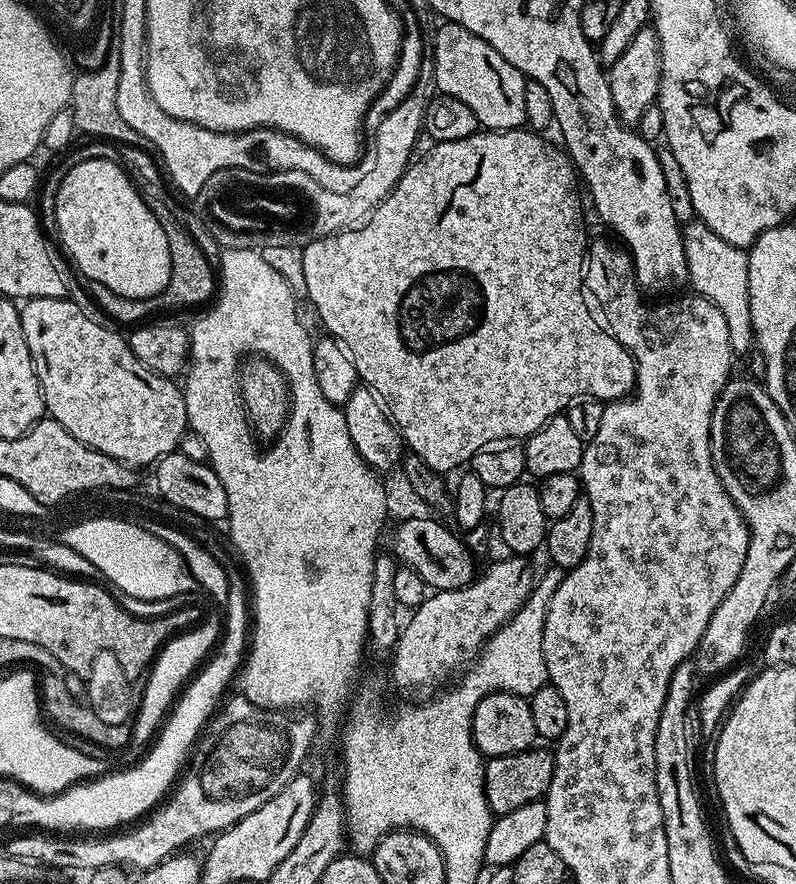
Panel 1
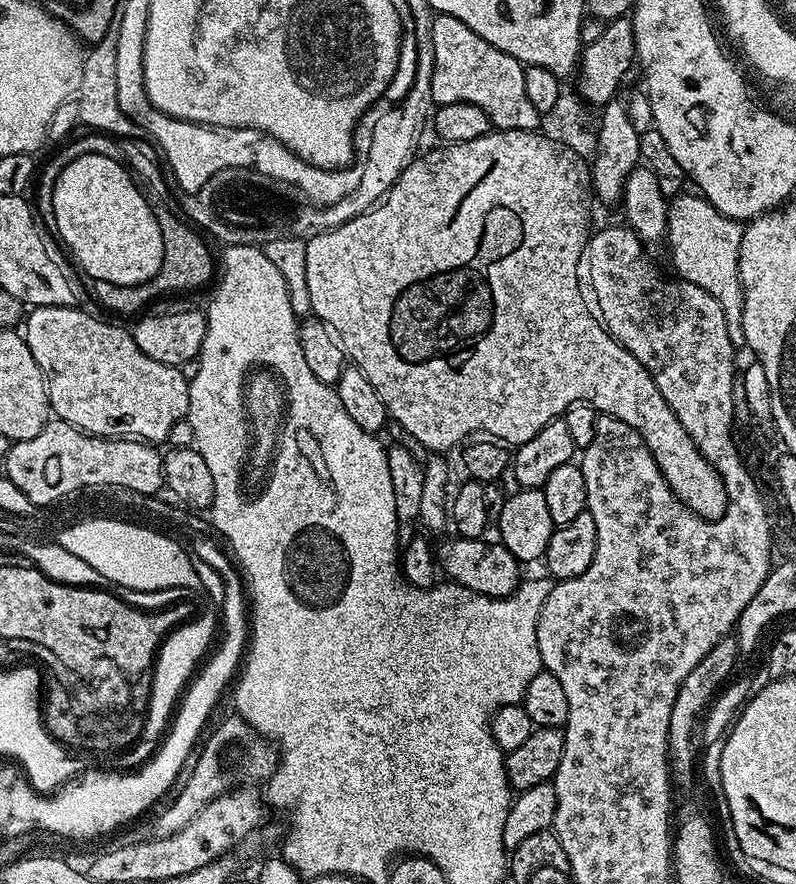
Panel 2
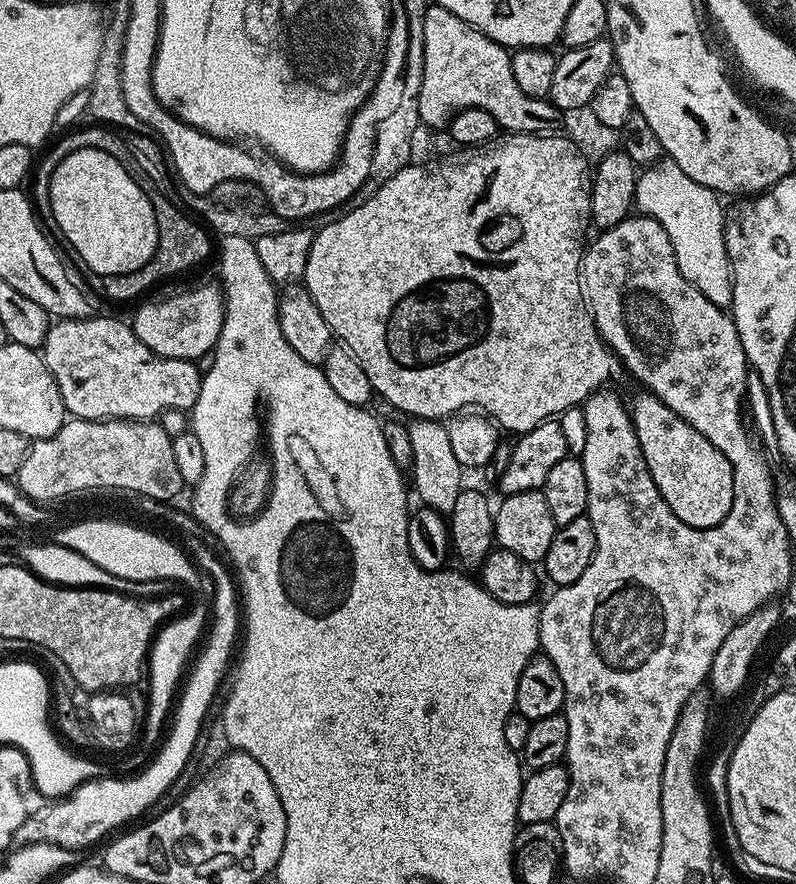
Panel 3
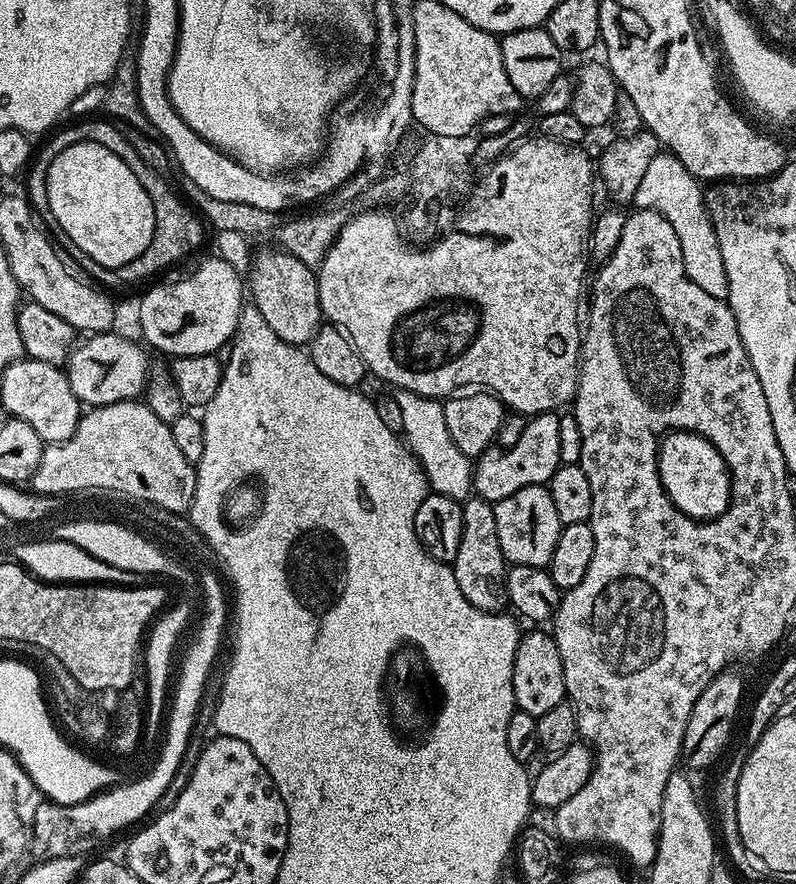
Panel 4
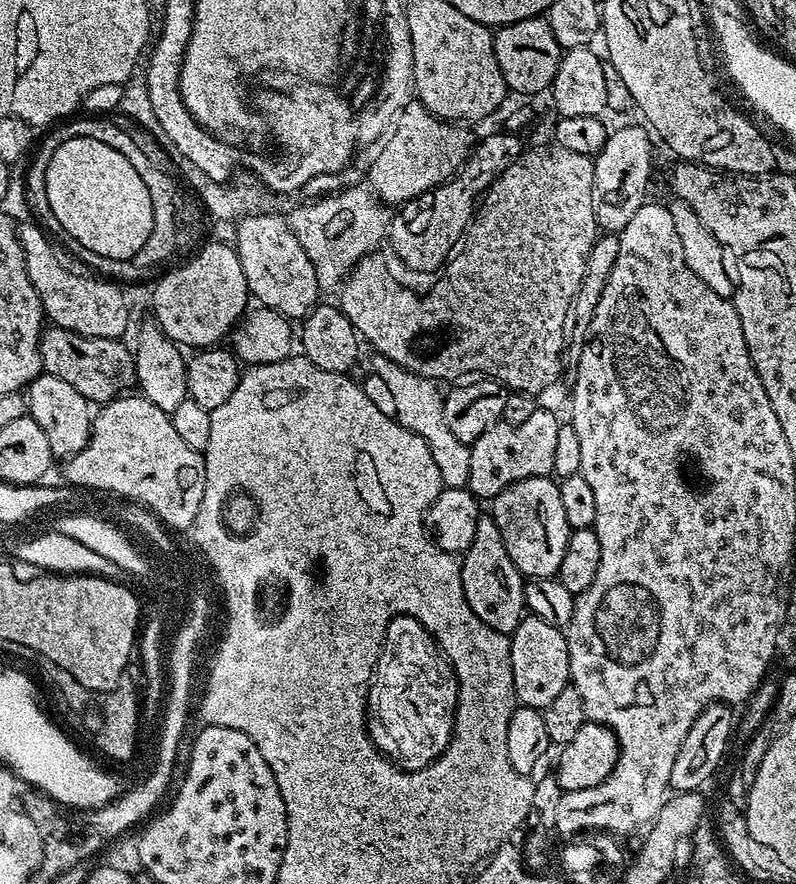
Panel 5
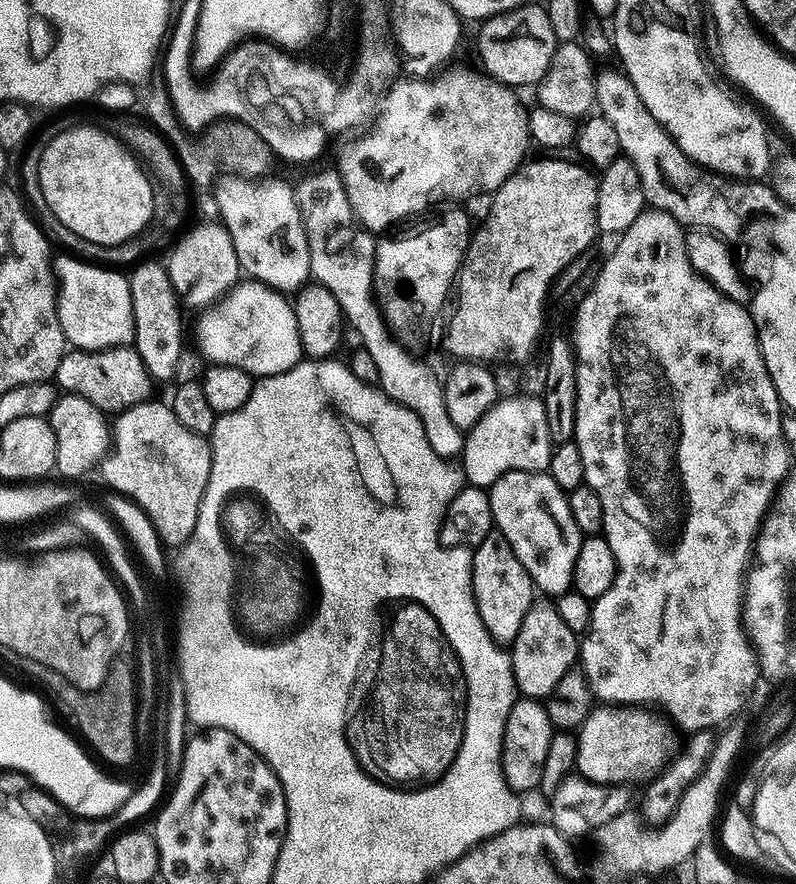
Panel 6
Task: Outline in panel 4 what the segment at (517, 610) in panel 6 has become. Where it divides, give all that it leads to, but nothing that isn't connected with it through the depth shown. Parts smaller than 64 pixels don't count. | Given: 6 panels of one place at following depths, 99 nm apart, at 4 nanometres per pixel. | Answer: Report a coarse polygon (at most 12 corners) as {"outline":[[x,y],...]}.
{"outline":[[462,504],[452,573],[466,602],[505,607],[506,561],[494,504]]}

